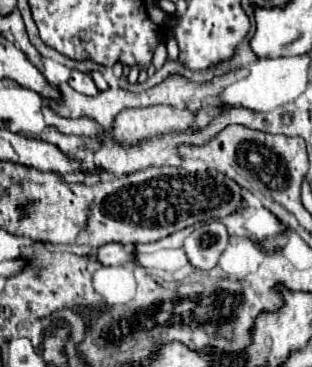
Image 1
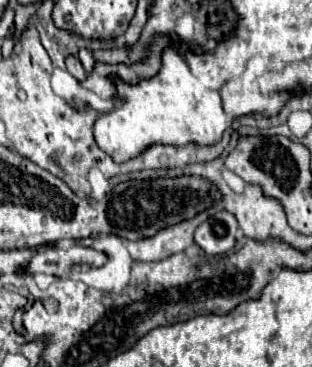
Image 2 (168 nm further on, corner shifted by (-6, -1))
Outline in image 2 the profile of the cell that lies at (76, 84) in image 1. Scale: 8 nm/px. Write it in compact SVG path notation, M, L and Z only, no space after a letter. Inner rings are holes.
M68 55L68 57L66 57L66 69L68 69L78 81L84 81L84 79L86 79L86 71L84 71L84 67L82 67L82 63L78 61L76 55Z

